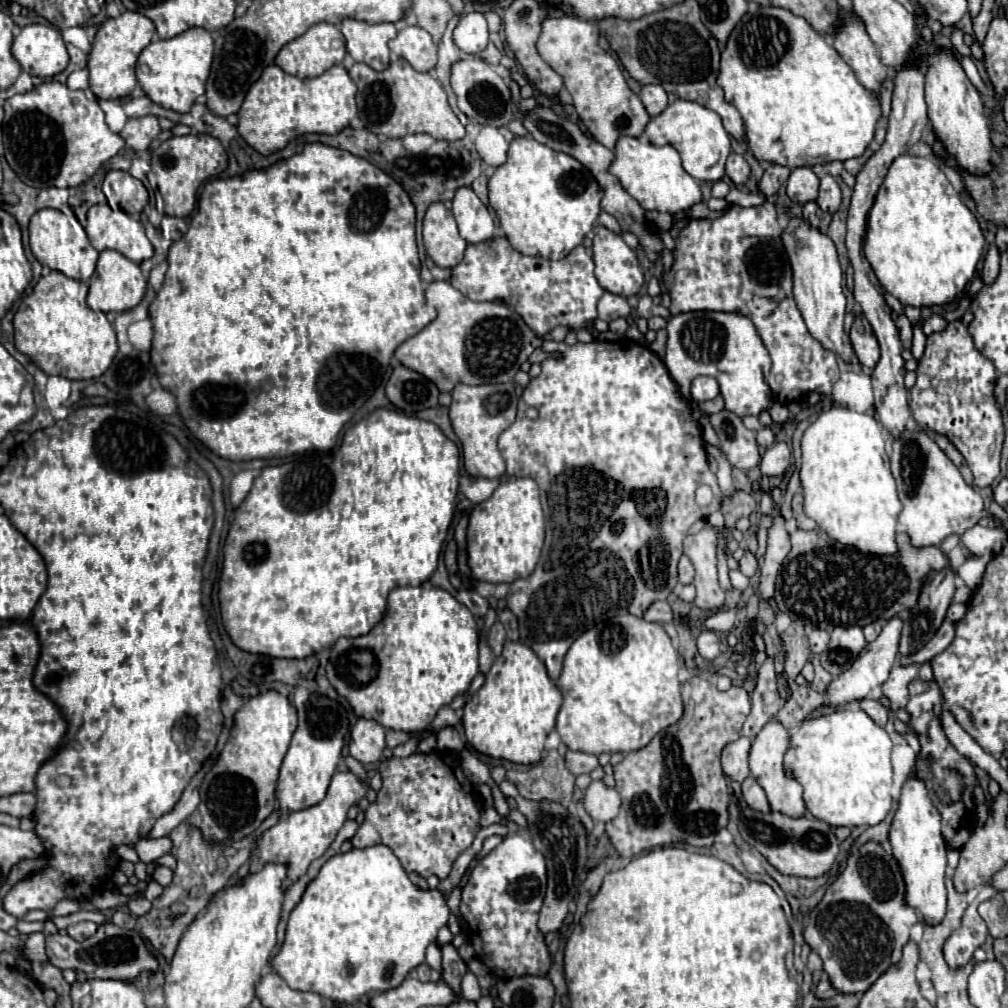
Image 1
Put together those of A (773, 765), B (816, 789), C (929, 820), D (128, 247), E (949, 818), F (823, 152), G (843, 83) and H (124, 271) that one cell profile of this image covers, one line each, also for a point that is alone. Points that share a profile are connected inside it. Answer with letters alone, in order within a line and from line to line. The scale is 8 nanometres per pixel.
A
B
C
D
E
F G
H

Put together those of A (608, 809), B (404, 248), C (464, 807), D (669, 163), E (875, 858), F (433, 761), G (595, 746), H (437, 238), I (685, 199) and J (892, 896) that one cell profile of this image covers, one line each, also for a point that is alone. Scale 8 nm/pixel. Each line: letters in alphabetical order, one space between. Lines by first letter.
A
B
C F
D I
E J
G
H

